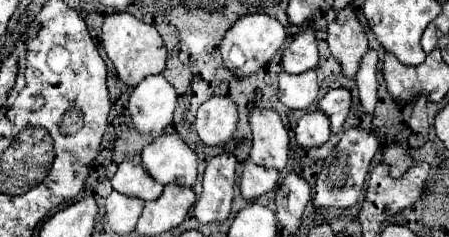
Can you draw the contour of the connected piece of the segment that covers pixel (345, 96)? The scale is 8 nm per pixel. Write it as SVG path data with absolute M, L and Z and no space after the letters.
M345 87L329 89L321 99L319 99L319 109L325 111L331 119L331 131L337 133L347 119L349 107L351 107L351 93Z

